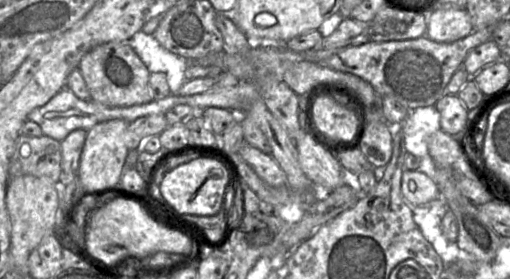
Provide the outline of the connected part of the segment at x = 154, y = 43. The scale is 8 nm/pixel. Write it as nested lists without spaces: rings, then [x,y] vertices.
[[[142,30],[122,43],[135,51],[150,73],[165,73],[171,94],[178,95],[189,66],[188,60],[169,52],[153,35]]]

